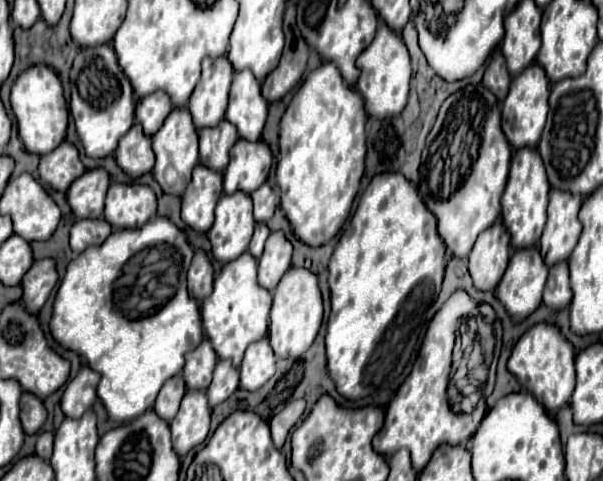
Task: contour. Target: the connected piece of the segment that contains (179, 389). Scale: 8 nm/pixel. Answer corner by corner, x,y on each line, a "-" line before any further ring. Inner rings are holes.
182,376
170,378
170,380
162,386
162,390
160,390
158,398
156,398
154,412
156,412
162,420
170,422
170,420
178,414
180,402
182,402
184,394
186,394
186,386
184,386

